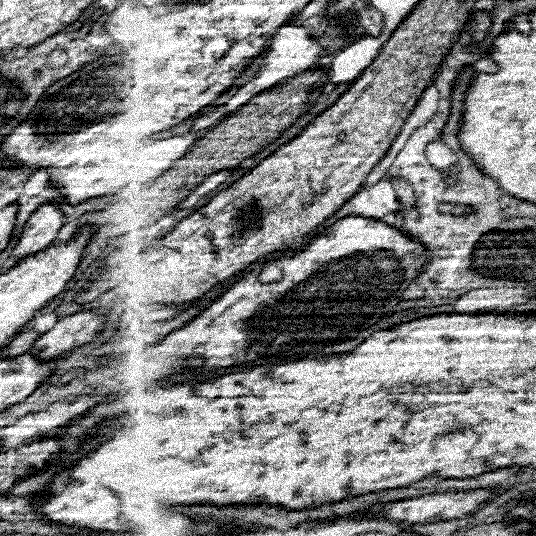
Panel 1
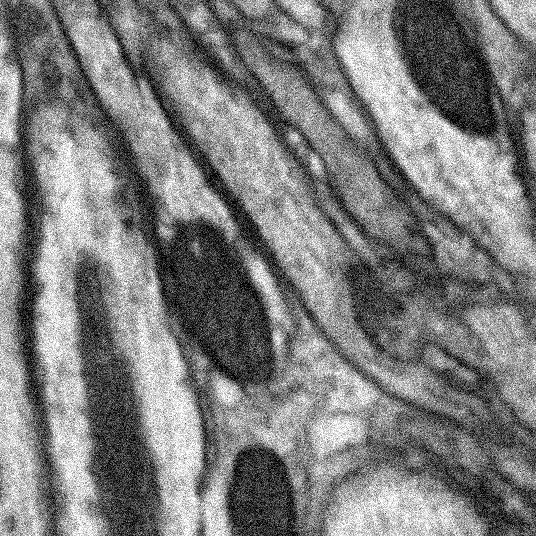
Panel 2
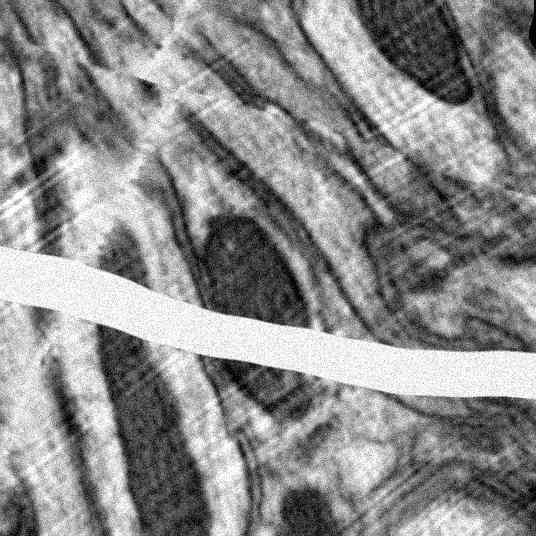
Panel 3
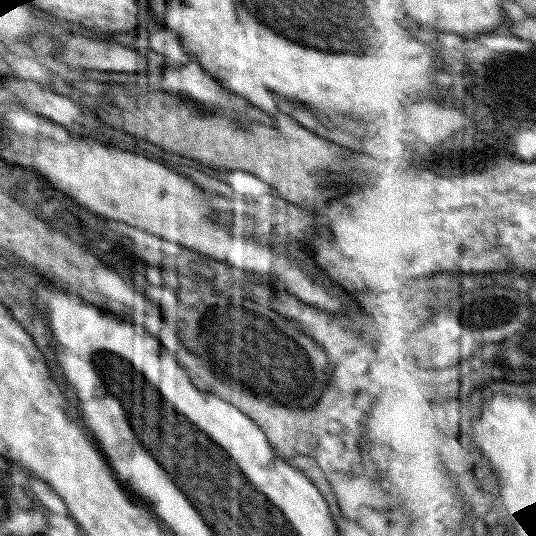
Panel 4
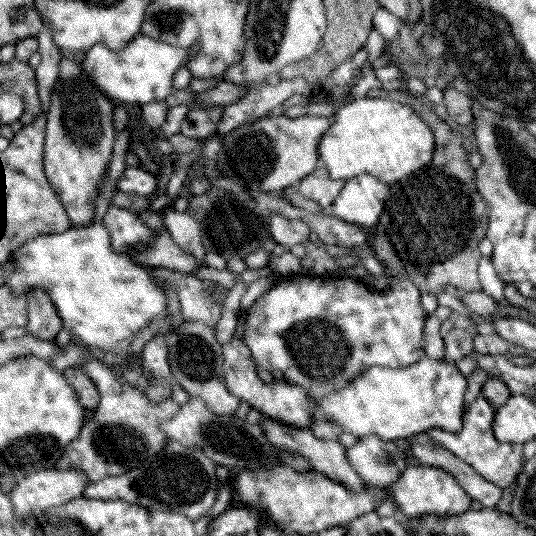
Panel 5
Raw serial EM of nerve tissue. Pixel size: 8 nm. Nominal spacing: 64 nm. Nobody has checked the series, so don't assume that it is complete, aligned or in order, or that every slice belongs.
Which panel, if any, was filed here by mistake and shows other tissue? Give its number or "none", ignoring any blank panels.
5

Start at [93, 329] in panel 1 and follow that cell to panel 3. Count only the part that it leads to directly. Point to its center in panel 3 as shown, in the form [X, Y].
[141, 8]

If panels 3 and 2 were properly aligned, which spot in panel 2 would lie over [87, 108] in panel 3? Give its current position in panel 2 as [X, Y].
[84, 117]

